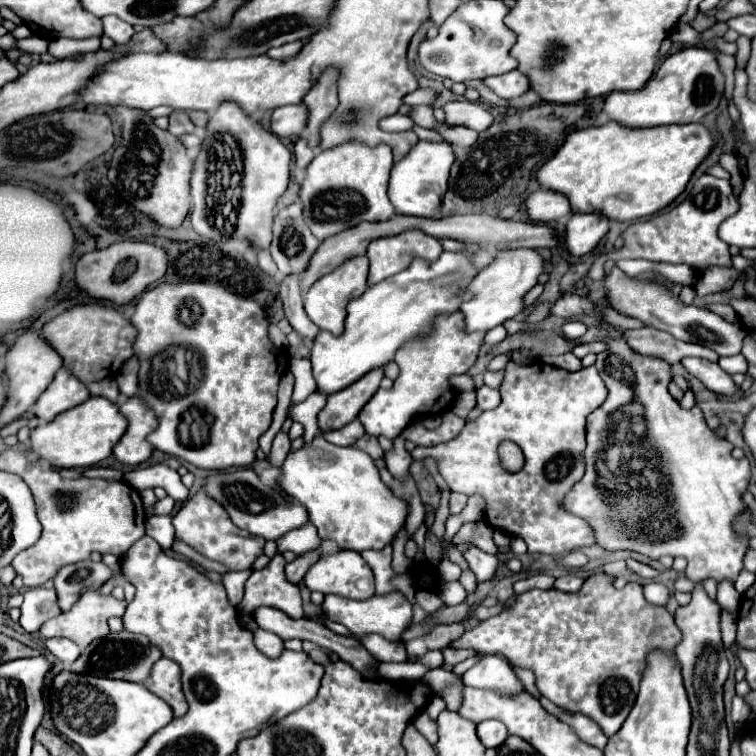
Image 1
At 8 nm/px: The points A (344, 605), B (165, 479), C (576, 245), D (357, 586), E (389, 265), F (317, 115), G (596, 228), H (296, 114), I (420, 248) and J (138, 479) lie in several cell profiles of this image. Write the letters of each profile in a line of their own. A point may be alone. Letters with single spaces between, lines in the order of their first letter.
A
B J
C G
D
E I
F
H

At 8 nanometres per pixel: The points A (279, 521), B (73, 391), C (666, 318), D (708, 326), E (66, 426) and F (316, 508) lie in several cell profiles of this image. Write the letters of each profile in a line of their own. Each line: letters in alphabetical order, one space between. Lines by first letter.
A
B
C D
E
F

